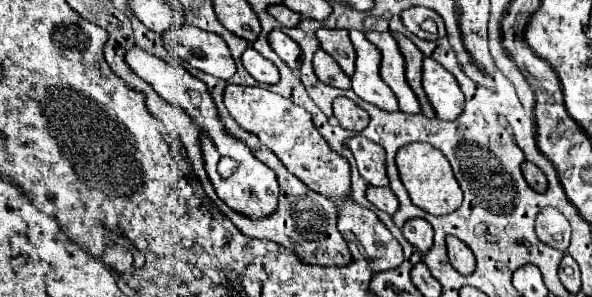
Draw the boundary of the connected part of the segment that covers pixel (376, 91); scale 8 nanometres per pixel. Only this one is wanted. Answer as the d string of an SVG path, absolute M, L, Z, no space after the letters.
M349 31L351 43L357 51L355 61L355 75L353 79L353 91L357 97L361 97L367 103L377 105L379 109L397 111L397 97L393 91L385 85L385 81L379 75L379 63L381 63L381 51L373 47L361 31Z

